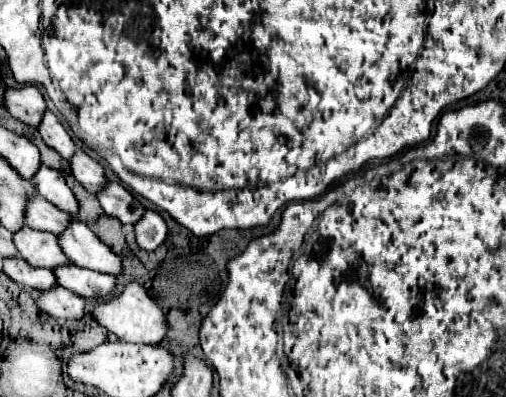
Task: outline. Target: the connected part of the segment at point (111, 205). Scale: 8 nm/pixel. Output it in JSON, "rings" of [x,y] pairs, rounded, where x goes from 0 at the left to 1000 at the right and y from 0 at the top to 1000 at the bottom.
{"rings":[[[235,458],[208,463],[200,484],[192,484],[192,504],[215,544],[235,549],[243,564],[263,564],[263,554],[271,554],[271,544],[287,529]]]}

